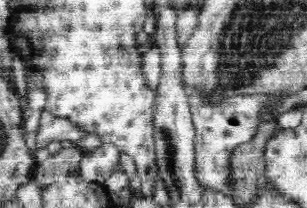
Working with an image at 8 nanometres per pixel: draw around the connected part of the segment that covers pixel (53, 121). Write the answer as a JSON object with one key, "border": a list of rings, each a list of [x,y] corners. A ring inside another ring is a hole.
{"border":[[[46,109],[41,112],[40,124],[35,136],[38,149],[47,148],[48,144],[54,140],[60,143],[63,140],[71,140],[75,143],[82,137],[84,132],[65,118],[56,116]]]}

